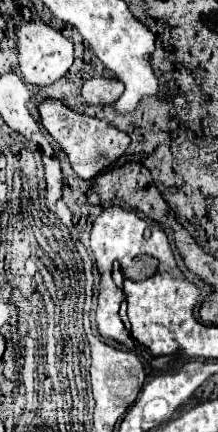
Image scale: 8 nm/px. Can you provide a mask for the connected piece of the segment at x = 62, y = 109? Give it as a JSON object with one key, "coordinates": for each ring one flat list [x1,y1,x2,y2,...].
{"coordinates":[[50,98,48,100,38,100,36,108,38,108,38,114,40,114,42,126,62,146,62,150,66,152,74,172,84,180,92,180,100,172,110,168,116,162,116,158,120,158,130,144,130,136,126,132,118,130,116,126,112,126,106,120,98,120,98,118,92,118,92,116,78,114,78,112,70,110,68,106,64,106,60,100,50,100]]}

